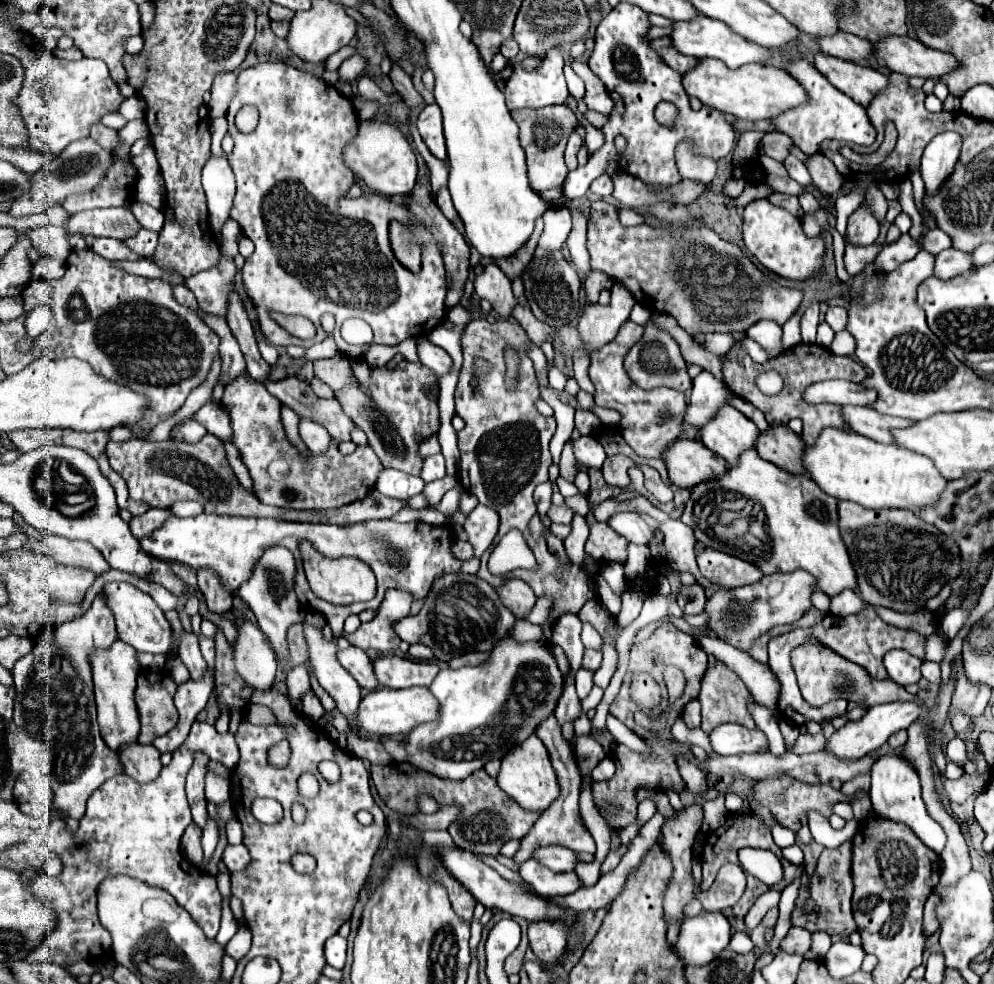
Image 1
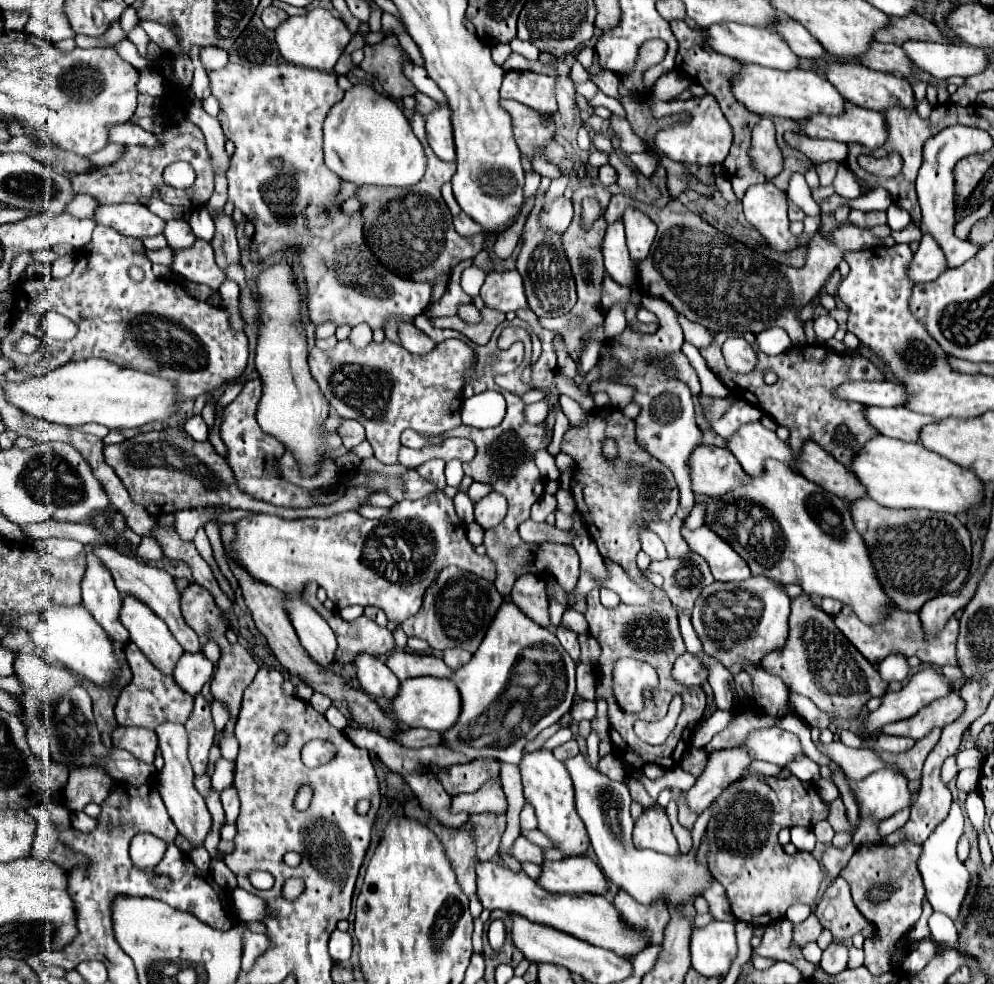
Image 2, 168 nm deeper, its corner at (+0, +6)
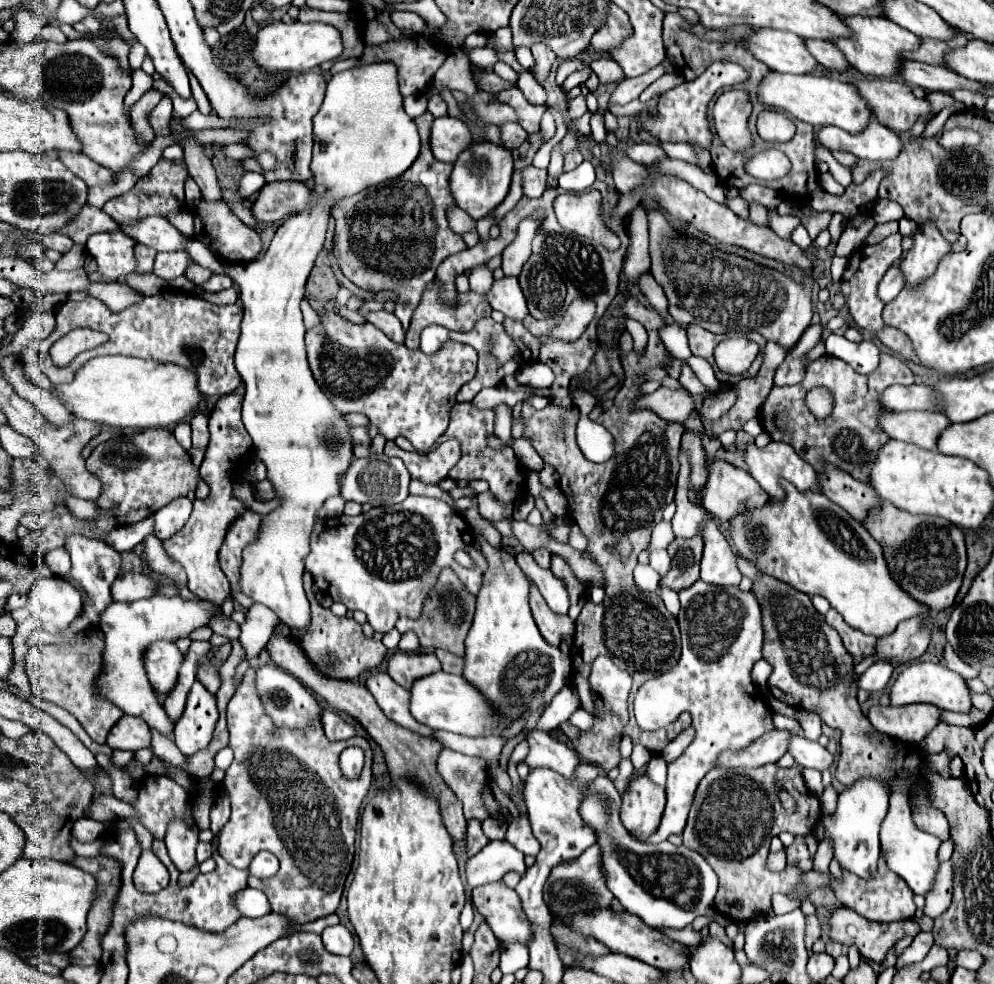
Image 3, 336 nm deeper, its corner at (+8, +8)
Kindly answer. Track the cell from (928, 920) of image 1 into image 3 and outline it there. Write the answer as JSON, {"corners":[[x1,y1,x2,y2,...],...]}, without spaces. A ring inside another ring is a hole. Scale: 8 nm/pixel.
{"corners":[[838,907,832,911,832,915,828,917,828,937,836,943,842,943,842,945,856,945,860,949,860,955,864,959,870,959,878,965,884,963,886,959,886,953,906,935,916,935,916,921,908,919,908,921,894,921,894,923,874,923,874,921,868,921,860,915,856,915,852,909,844,909,844,907]]}

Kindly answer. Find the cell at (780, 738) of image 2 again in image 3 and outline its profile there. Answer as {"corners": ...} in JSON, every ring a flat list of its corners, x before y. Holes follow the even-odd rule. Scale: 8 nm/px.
{"corners":[[792,737,788,741,788,753,794,757,796,765,810,769,828,769,832,765,832,755,818,741,808,741,802,737]]}

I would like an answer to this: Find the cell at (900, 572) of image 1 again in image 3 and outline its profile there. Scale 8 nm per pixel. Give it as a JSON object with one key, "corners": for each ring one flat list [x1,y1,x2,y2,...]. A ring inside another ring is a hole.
{"corners":[[882,503,872,509,862,525,882,545,892,579,908,591,914,601,926,605,930,611,942,611,954,603,966,569,964,533,960,527,944,521,942,517,924,517,900,511,890,503]]}

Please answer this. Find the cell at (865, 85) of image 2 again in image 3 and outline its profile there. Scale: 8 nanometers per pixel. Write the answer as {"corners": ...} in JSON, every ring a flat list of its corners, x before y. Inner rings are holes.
{"corners":[[860,79,852,85,868,103,872,117,896,133,910,131,918,119,928,121,932,117,926,99,916,99,904,81]]}

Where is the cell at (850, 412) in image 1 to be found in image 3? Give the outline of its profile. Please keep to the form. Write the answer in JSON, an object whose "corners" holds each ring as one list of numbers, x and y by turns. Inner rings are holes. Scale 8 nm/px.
{"corners":[[882,411,878,425,890,439,906,441,922,449,934,449,940,431,950,421,932,411]]}

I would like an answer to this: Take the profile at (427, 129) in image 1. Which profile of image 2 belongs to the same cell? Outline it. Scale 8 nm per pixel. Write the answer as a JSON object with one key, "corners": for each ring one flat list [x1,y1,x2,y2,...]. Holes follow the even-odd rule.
{"corners":[[438,107,434,113,426,115,426,135,428,145,442,161,456,159,456,147,452,139,452,111,448,107]]}

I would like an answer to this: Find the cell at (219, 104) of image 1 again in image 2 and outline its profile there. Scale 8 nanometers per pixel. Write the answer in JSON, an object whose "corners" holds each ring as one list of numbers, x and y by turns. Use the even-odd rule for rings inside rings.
{"corners":[[204,47,204,49,200,49,200,59,206,69,224,67,228,63,228,53,218,47]]}

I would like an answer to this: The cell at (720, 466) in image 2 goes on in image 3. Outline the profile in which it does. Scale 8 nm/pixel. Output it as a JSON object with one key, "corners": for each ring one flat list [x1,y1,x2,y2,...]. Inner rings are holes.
{"corners":[[722,457,708,459,708,481,704,489,700,489,700,497,702,497,702,507,720,521,728,521,736,513,756,509,768,501,768,493,764,493,760,485,756,485,756,481,750,477,748,471,734,467]]}

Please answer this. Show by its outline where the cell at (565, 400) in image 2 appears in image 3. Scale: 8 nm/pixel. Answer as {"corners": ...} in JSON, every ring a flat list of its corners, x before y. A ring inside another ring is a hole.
{"corners":[[520,385,515,391,502,389,482,389,474,399,472,399,472,405,476,409,494,409,498,403,506,403,510,407,514,407,517,403,522,402,528,395,550,396,550,390,536,389,530,390,524,385]]}

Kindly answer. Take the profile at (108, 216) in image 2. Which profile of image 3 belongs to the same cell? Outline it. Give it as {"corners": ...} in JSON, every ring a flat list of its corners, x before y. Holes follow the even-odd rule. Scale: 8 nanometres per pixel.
{"corners":[[142,217,136,223,122,223,120,231,156,251,184,249,184,237,164,217]]}

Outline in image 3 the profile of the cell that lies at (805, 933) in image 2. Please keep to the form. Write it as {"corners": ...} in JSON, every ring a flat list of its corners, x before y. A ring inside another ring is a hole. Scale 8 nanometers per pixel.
{"corners":[[810,915,806,917,806,947,810,949,814,945,814,941,820,937,820,923,818,923,818,917,816,915]]}

